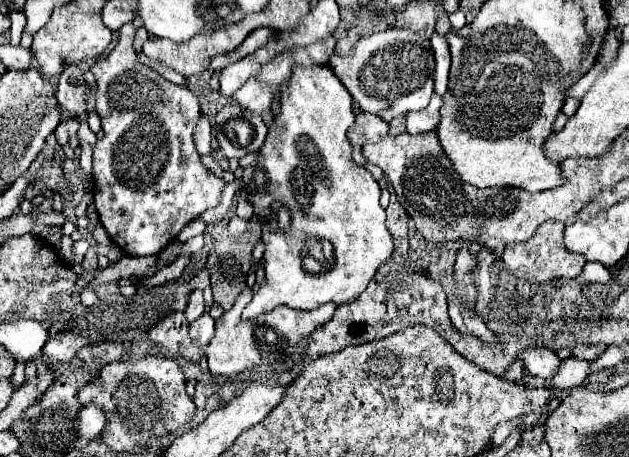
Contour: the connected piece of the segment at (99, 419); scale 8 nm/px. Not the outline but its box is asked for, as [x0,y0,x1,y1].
[79,405,105,439]

